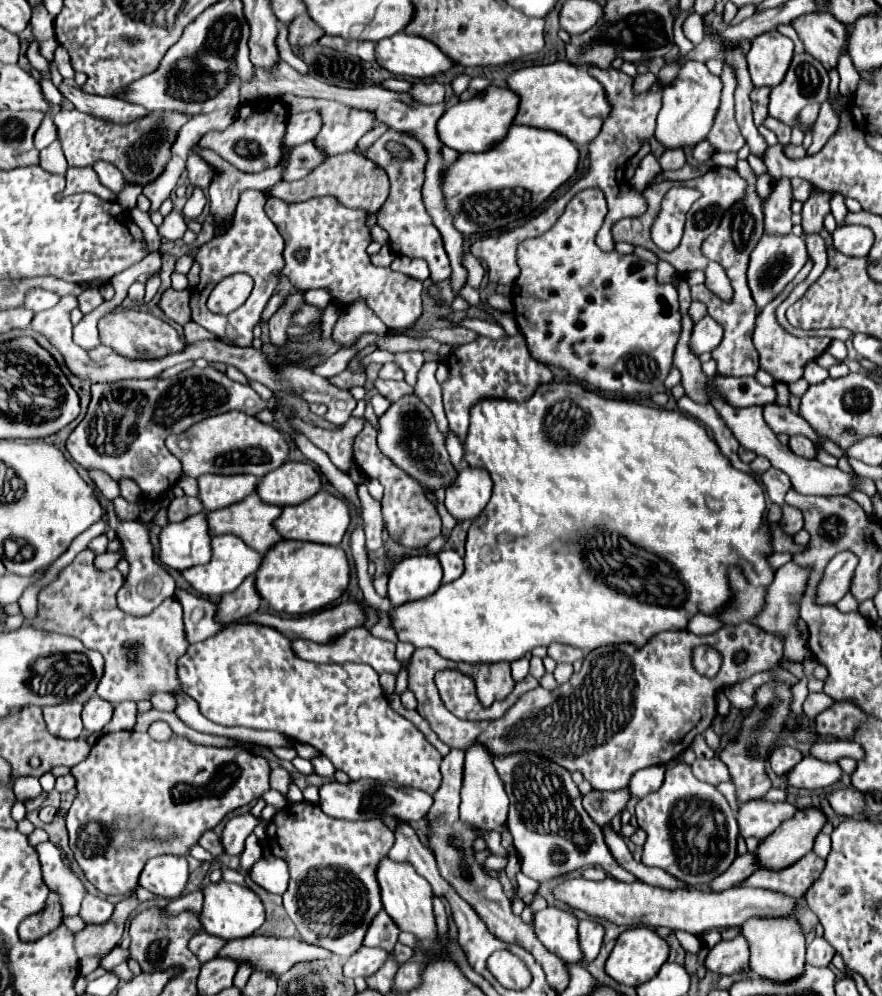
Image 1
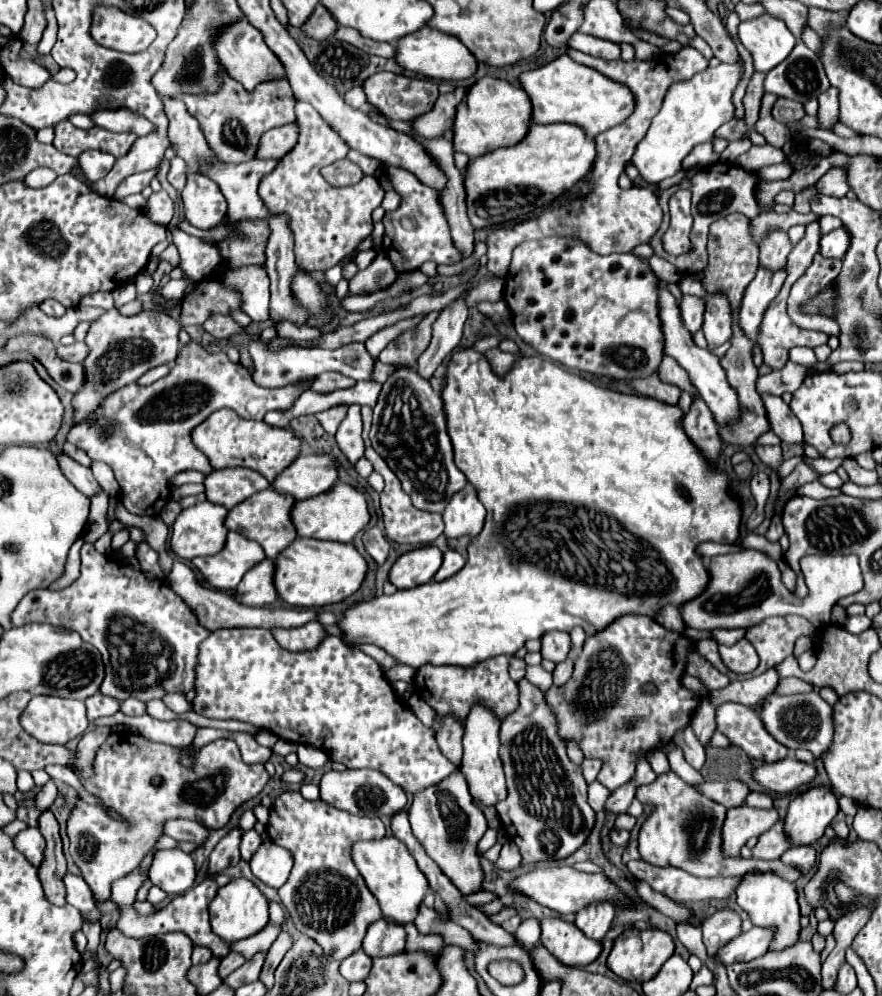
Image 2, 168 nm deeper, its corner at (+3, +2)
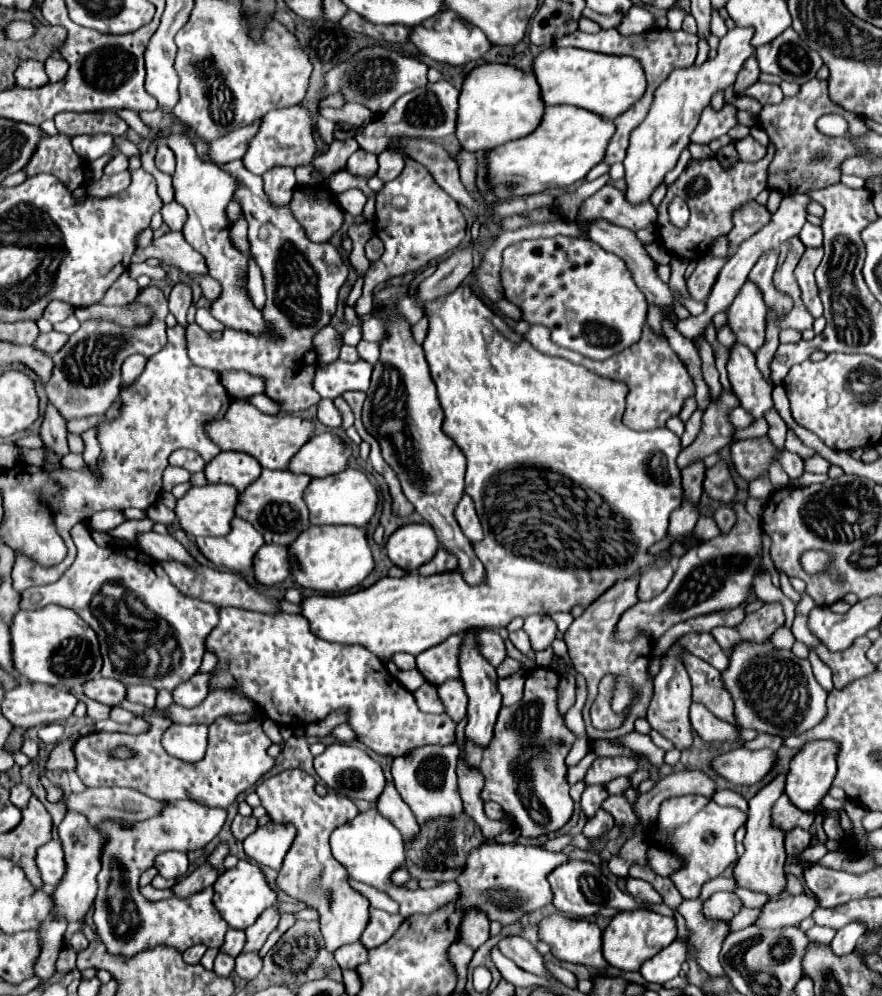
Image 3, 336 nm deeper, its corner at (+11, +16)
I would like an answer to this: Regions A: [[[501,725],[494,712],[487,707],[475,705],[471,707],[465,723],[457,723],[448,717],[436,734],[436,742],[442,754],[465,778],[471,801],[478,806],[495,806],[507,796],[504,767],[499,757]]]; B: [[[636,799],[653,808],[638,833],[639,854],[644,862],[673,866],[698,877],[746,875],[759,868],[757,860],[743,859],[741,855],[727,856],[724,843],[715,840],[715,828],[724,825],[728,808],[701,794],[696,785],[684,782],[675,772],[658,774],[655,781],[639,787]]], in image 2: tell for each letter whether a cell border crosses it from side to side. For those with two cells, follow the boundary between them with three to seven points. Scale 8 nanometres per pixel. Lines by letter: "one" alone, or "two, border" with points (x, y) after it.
A: two, border (463, 724), (461, 761), (458, 768)
B: one

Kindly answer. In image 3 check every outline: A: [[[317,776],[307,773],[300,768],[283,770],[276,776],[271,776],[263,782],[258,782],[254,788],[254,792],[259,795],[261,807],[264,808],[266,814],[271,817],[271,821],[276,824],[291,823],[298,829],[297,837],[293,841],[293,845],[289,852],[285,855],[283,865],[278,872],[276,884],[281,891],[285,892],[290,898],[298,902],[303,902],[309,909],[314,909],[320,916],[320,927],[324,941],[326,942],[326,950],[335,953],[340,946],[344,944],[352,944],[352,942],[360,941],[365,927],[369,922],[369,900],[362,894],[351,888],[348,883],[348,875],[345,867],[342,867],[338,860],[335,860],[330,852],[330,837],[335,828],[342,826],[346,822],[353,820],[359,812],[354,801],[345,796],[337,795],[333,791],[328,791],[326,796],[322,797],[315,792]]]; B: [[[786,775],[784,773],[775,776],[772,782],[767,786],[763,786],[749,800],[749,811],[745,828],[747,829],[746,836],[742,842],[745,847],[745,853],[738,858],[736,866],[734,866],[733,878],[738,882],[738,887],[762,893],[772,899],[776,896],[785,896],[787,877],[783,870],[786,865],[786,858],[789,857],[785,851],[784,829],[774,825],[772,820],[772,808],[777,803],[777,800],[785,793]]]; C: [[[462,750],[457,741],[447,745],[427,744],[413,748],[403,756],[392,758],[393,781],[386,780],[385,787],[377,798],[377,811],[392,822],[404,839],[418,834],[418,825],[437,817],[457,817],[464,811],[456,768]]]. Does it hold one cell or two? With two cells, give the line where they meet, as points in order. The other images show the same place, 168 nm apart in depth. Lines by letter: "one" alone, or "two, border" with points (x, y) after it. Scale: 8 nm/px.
A: one
B: one
C: two, border (393, 781), (394, 788), (418, 824)

